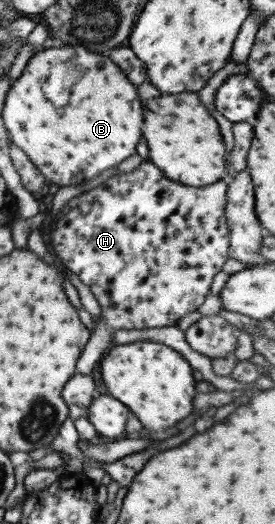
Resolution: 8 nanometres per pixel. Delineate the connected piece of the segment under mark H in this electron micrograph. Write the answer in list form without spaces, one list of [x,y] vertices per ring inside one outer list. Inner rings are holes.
[[[144,160],[130,172],[117,172],[101,184],[71,199],[66,198],[56,219],[45,222],[42,230],[48,231],[53,255],[88,287],[101,308],[100,321],[94,323],[94,332],[90,333],[88,344],[76,362],[78,374],[90,374],[108,348],[113,331],[175,326],[179,318],[197,310],[204,302],[212,277],[228,257],[228,227],[224,214],[226,189],[224,180],[198,188],[168,180],[159,168]]]

